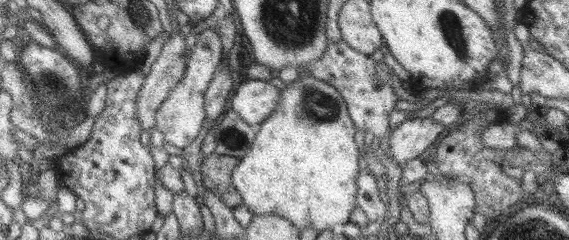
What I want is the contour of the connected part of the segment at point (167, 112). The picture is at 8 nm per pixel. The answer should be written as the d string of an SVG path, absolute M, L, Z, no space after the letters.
M202 30L197 37L196 43L188 51L189 58L187 64L184 65L182 79L178 81L178 85L172 91L168 91L168 95L162 99L162 103L154 112L154 128L162 134L164 142L182 150L196 138L202 126L205 118L204 91L220 63L220 56L222 56L220 36L217 36L215 30Z

